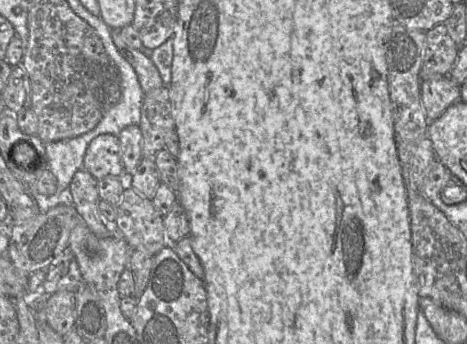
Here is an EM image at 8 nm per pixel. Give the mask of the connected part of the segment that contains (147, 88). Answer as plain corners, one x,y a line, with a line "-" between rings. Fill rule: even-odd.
111,29
112,40
119,53
129,62
135,70
142,91
146,94
164,86
158,69
152,60
140,50
128,45
120,36
117,29

